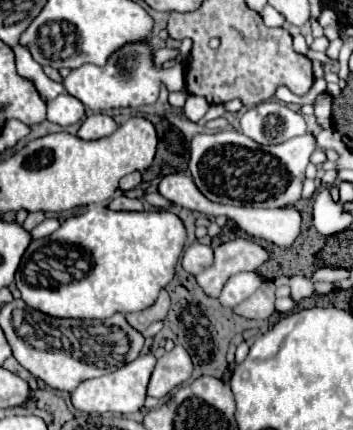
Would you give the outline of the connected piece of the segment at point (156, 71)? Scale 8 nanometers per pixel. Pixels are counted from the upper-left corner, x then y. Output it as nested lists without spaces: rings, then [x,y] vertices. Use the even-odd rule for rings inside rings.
[[[129,42],[119,52],[111,56],[111,64],[95,66],[95,64],[83,64],[69,72],[69,76],[63,80],[65,90],[79,98],[87,108],[99,112],[107,108],[137,108],[145,104],[153,104],[159,96],[161,84],[167,86],[167,90],[181,90],[183,80],[183,66],[171,66],[171,68],[159,68],[153,62],[153,50],[149,42]]]

